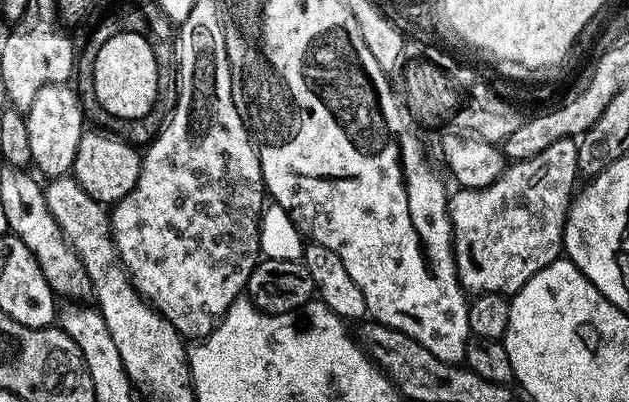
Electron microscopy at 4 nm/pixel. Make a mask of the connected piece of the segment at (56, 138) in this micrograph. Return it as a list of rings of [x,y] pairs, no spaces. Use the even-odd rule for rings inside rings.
[[[68,84],[48,85],[35,95],[35,103],[27,111],[27,135],[31,139],[32,164],[37,165],[38,174],[46,173],[46,178],[64,177],[75,163],[75,151],[83,132],[81,126],[81,105]]]

